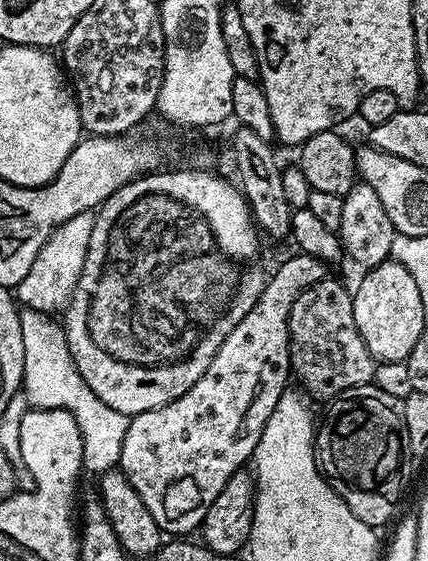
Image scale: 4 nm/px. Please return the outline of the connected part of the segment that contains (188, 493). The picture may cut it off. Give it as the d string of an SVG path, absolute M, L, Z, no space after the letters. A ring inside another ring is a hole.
M293 253L274 275L272 272L268 276L261 299L253 306L251 313L247 313L247 317L243 317L243 321L235 325L227 341L223 341L207 373L199 377L199 381L195 381L195 385L191 385L191 389L183 393L183 397L159 409L151 409L130 418L127 437L123 437L119 469L125 474L135 493L143 497L143 505L151 509L155 525L159 525L166 536L185 537L188 536L185 534L200 528L211 502L222 492L230 477L252 458L261 432L287 389L287 379L291 377L288 321L292 306L308 287L314 287L327 279L325 271L326 264L321 260Z

